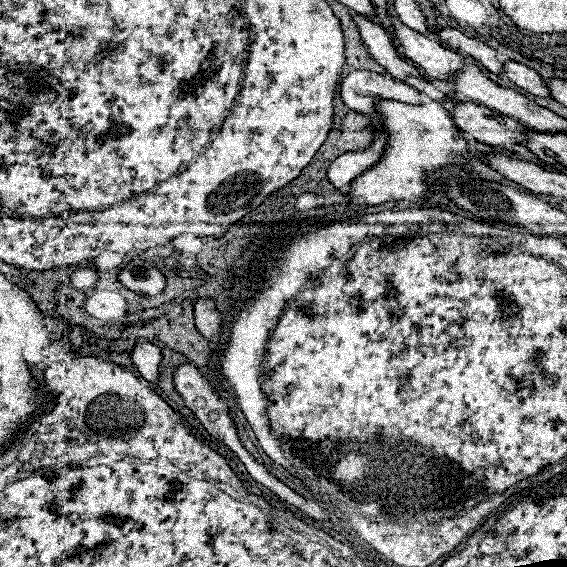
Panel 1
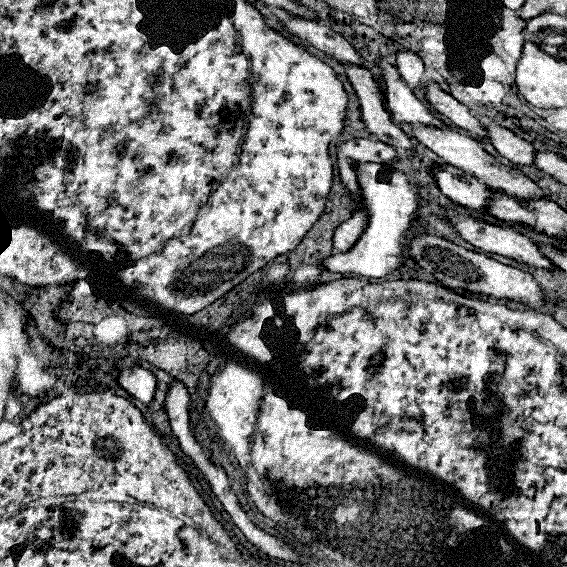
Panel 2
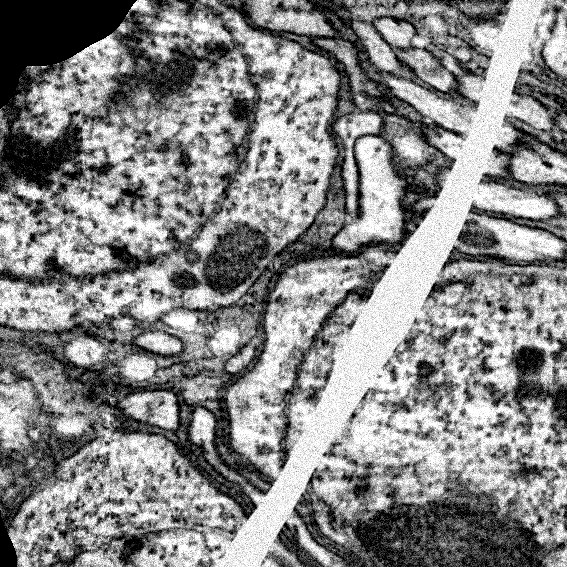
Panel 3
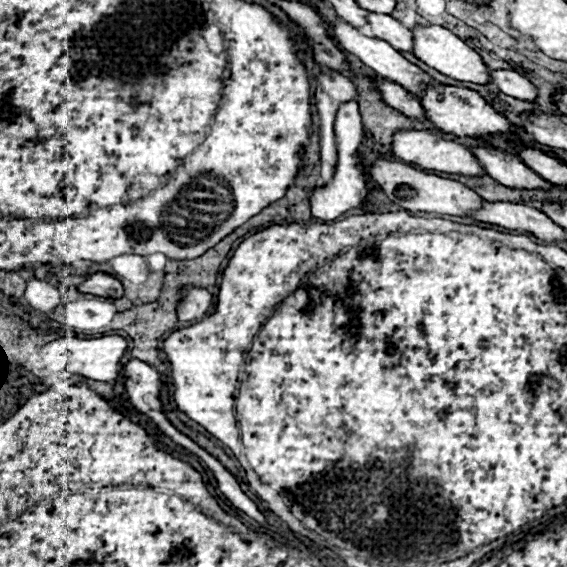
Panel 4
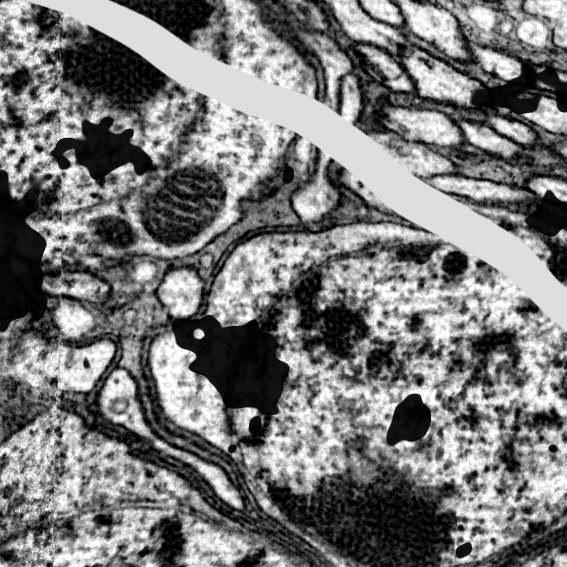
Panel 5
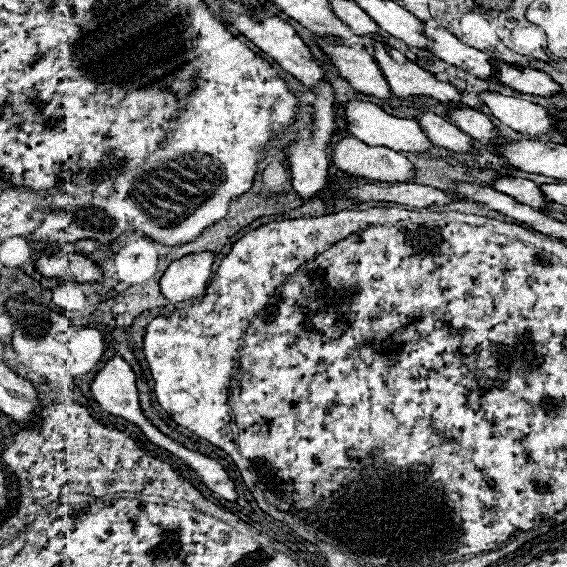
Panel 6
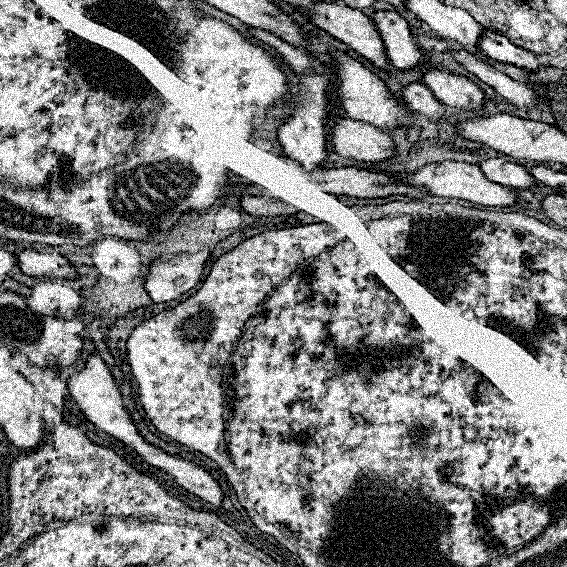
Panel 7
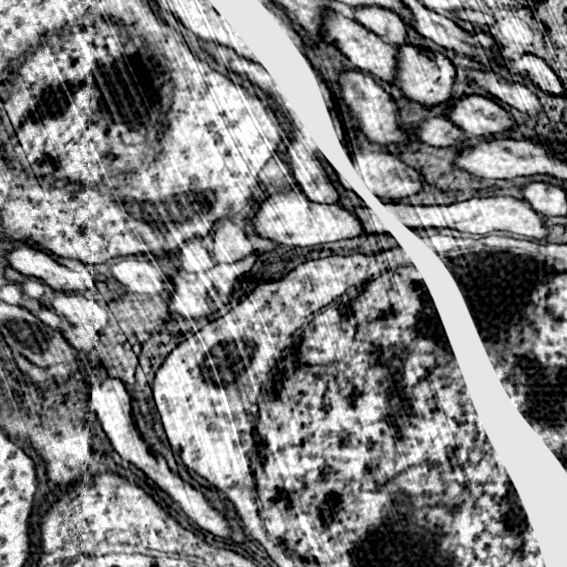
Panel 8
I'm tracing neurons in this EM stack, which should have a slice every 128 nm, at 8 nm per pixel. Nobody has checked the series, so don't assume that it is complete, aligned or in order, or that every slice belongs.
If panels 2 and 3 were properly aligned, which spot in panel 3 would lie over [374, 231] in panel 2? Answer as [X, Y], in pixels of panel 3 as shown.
[391, 208]

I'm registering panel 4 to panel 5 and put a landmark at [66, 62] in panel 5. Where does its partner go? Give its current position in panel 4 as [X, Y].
[73, 51]

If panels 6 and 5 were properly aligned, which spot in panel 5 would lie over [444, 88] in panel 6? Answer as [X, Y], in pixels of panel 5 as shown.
[452, 76]

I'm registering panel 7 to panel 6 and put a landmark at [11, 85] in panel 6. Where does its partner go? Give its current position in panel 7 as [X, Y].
[4, 93]

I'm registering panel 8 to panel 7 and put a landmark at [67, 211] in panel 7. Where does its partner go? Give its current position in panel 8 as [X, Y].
[102, 236]

